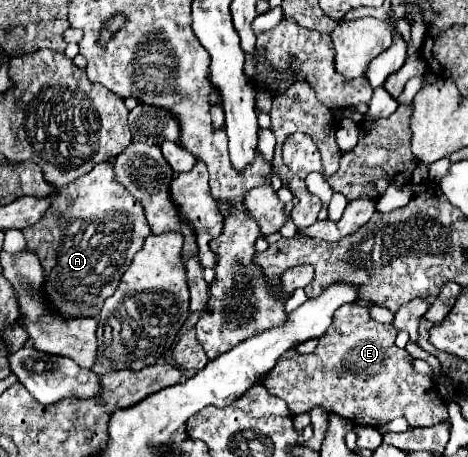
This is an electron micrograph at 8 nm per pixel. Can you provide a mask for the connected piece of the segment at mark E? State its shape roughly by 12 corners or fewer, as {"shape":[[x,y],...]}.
{"shape":[[346,303],[264,385],[292,413],[448,421],[394,325]]}

